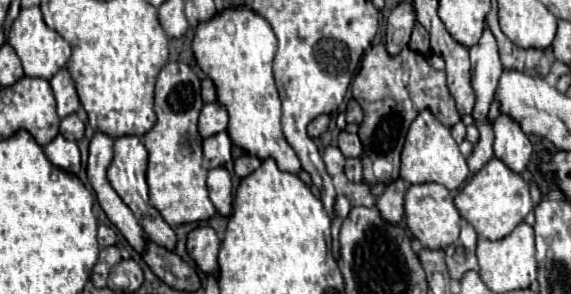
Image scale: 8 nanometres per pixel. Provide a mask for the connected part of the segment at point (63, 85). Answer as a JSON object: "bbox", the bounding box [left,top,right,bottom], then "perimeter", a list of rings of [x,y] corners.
{"bbox":[50,68,80,118],"perimeter":[[[66,68],[56,72],[56,76],[50,80],[50,86],[52,86],[56,102],[58,102],[58,116],[60,118],[64,118],[64,116],[68,116],[80,108],[80,100],[76,94],[76,88],[74,88],[74,80],[70,78]]]}

